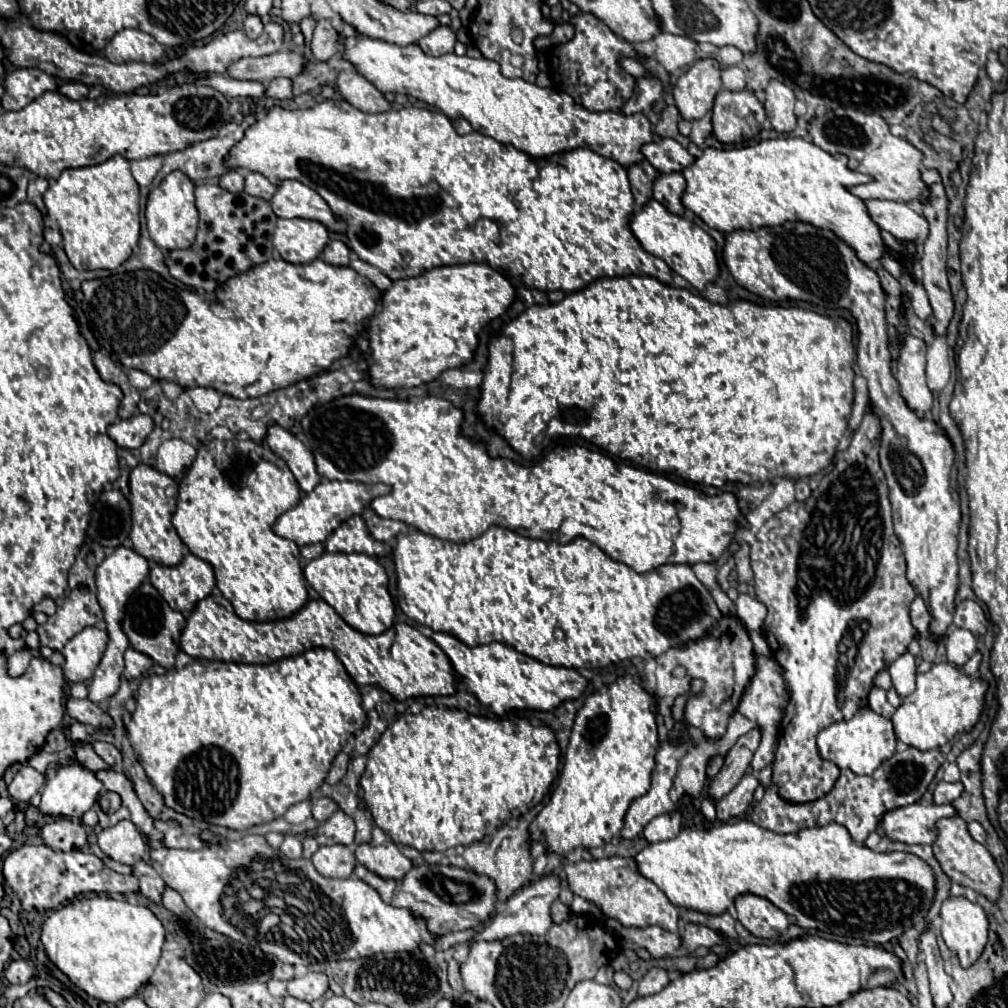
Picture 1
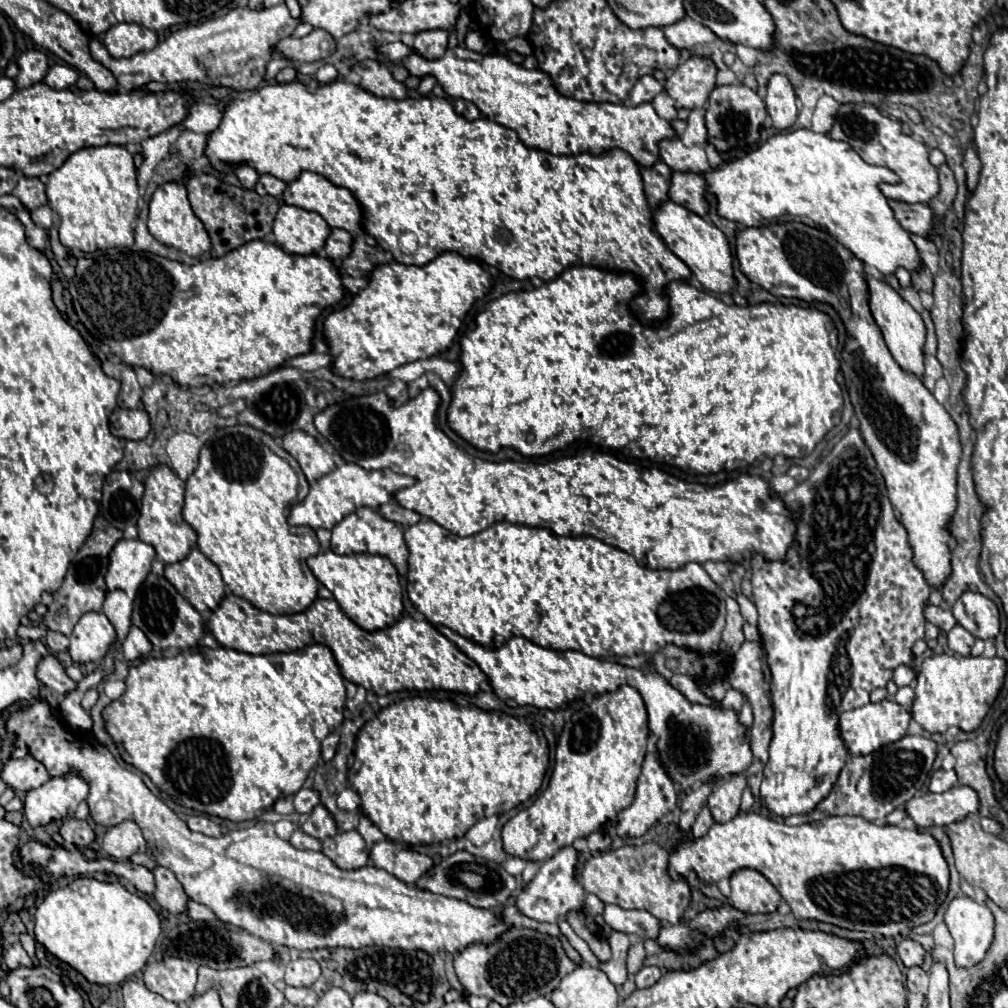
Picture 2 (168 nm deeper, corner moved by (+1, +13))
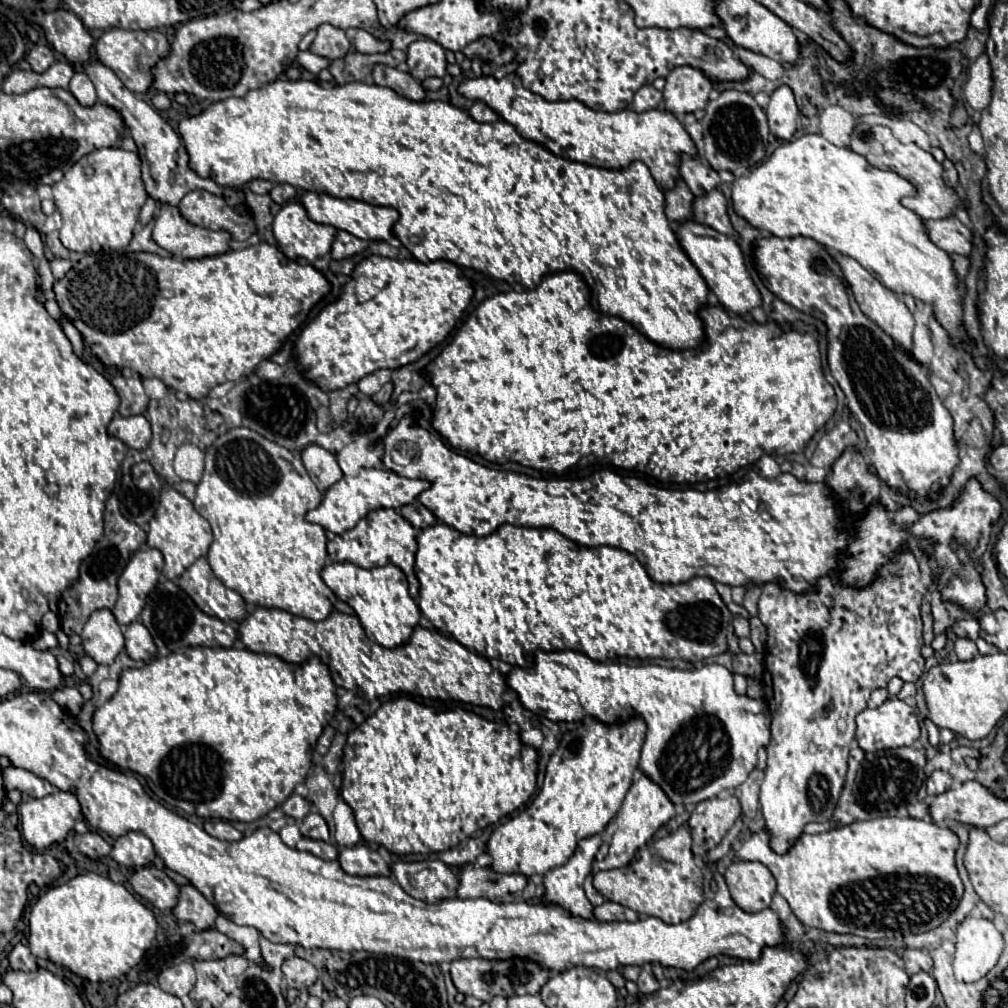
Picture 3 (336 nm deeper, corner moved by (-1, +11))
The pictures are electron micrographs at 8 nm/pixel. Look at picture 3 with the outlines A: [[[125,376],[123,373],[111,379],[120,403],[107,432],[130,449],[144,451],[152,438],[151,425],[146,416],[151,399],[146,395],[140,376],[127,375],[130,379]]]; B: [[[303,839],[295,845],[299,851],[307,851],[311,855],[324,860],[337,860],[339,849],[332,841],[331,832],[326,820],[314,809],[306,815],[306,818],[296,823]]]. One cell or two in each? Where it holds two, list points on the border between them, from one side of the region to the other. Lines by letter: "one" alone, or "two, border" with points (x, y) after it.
A: two, border (117, 412), (124, 416), (145, 414)
B: two, border (303, 837), (317, 840), (331, 841)

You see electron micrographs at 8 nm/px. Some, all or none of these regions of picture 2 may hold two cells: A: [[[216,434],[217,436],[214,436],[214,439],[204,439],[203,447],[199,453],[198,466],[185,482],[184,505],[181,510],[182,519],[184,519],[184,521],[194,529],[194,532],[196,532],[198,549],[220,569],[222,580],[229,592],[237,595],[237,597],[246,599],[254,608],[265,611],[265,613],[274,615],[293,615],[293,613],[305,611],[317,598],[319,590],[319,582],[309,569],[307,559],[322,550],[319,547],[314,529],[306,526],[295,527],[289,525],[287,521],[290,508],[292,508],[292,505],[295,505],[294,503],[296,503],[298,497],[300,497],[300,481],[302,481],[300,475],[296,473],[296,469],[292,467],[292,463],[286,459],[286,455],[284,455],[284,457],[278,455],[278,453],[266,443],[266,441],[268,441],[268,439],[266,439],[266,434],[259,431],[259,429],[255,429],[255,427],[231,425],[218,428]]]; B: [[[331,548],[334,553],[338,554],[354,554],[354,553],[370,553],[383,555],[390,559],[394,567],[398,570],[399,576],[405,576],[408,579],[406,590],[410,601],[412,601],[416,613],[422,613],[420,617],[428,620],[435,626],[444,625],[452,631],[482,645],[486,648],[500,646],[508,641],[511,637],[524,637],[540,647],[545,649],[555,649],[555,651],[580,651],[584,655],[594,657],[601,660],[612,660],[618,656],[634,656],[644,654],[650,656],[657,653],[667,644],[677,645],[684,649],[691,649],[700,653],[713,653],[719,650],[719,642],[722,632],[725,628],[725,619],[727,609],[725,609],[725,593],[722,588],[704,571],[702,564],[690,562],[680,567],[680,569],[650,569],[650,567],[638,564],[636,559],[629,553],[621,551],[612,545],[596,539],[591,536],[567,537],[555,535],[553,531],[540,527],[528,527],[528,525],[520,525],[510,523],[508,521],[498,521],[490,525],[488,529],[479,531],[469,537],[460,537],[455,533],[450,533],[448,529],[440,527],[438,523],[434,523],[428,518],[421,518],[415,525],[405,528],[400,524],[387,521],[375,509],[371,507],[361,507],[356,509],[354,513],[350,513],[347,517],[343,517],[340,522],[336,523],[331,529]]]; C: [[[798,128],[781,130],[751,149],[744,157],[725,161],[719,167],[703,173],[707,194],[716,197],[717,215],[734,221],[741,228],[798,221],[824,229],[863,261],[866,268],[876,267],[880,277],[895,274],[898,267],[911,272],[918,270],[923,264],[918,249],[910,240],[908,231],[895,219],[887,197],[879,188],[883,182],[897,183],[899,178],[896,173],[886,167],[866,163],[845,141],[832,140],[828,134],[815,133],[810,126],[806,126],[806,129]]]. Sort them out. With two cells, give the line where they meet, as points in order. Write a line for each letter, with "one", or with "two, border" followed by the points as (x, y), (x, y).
A: one
B: two, border (405, 528), (402, 535), (408, 551), (406, 576)
C: one

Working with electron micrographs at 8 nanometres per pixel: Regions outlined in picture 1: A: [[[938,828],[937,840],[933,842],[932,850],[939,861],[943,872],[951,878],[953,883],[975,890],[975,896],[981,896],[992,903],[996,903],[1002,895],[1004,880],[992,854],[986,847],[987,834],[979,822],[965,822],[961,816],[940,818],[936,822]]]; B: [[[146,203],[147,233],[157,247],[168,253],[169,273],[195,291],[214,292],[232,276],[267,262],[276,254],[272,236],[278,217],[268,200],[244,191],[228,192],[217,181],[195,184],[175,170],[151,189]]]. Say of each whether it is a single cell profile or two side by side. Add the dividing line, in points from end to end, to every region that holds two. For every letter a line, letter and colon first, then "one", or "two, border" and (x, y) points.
A: two, border (968, 823), (967, 831), (970, 835), (985, 845)
B: two, border (195, 184), (193, 196), (197, 229), (194, 241), (184, 249), (167, 252)

